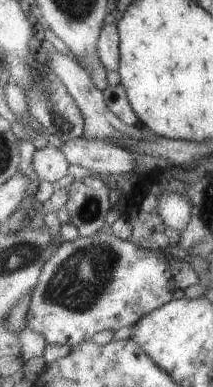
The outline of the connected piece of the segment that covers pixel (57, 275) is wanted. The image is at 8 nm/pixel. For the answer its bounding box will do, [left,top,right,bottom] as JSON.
[26,230,179,348]

